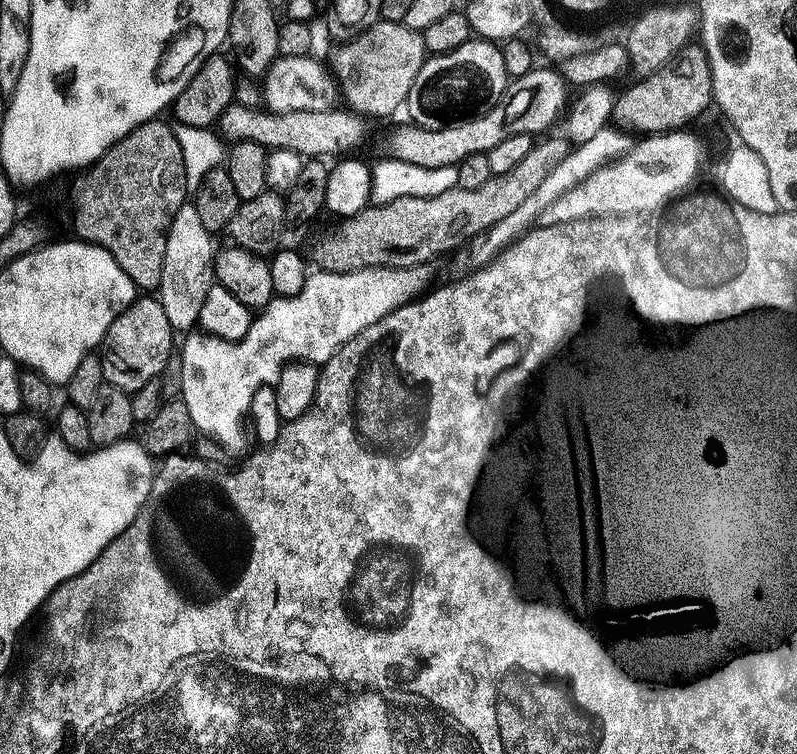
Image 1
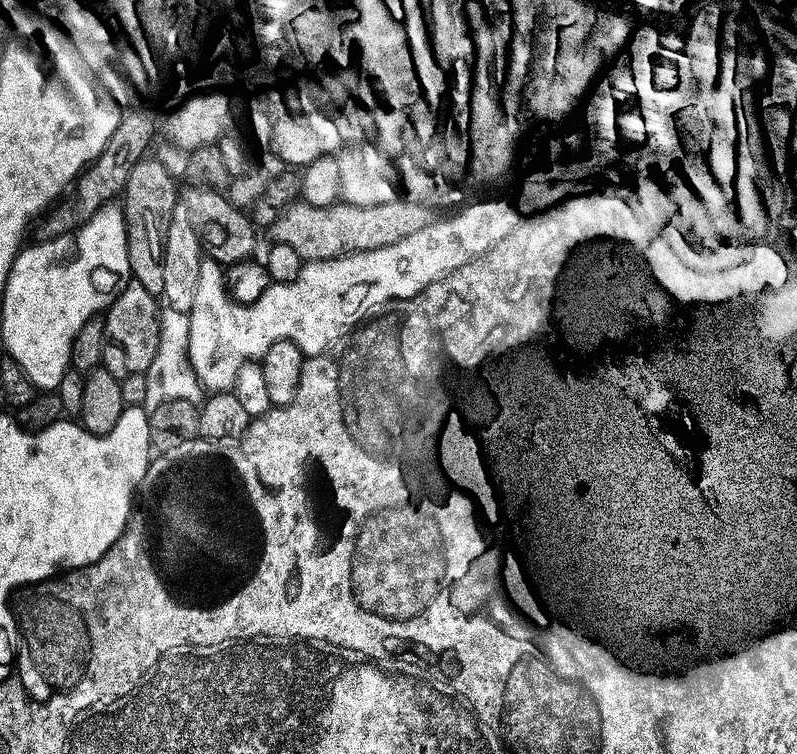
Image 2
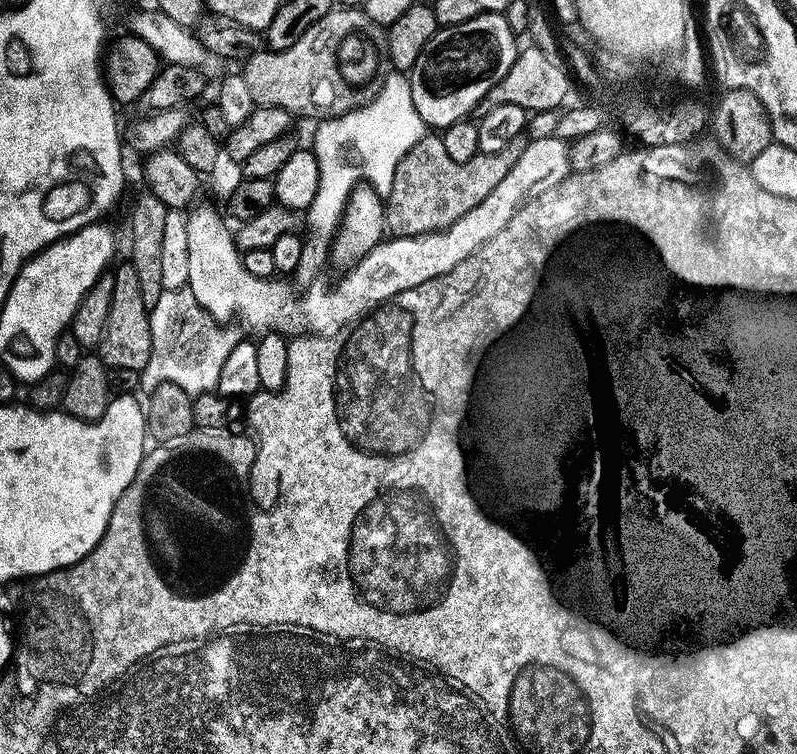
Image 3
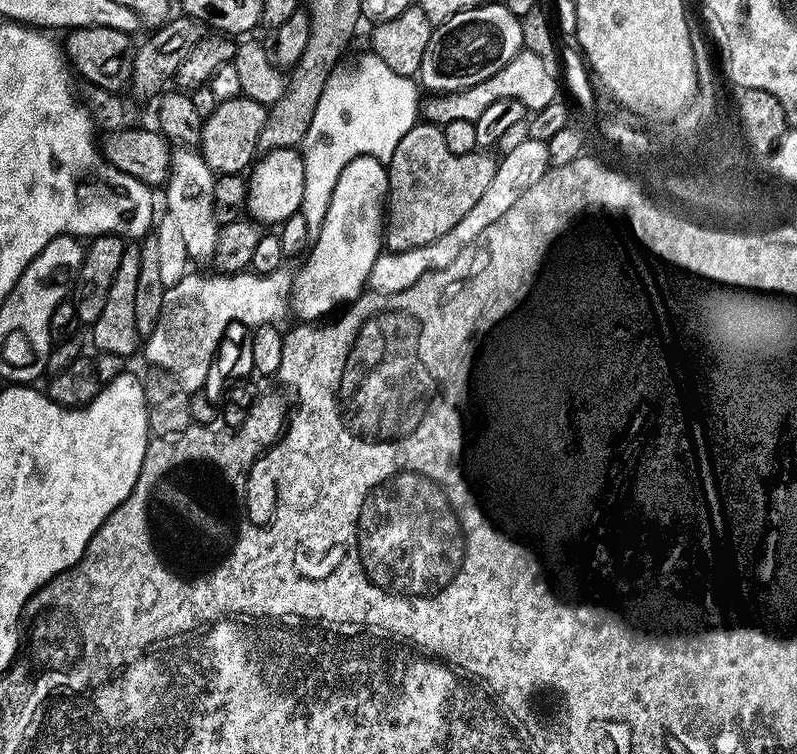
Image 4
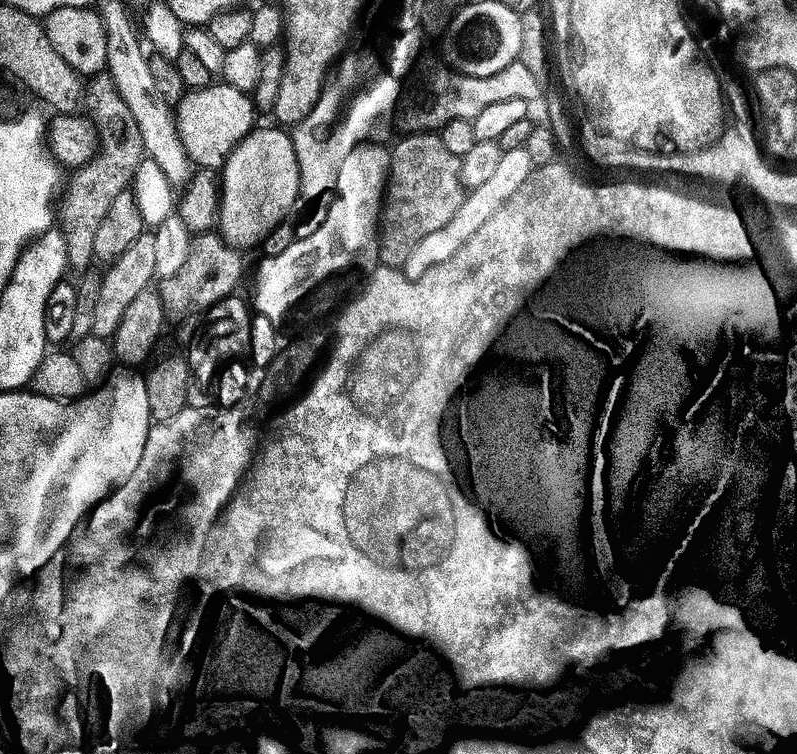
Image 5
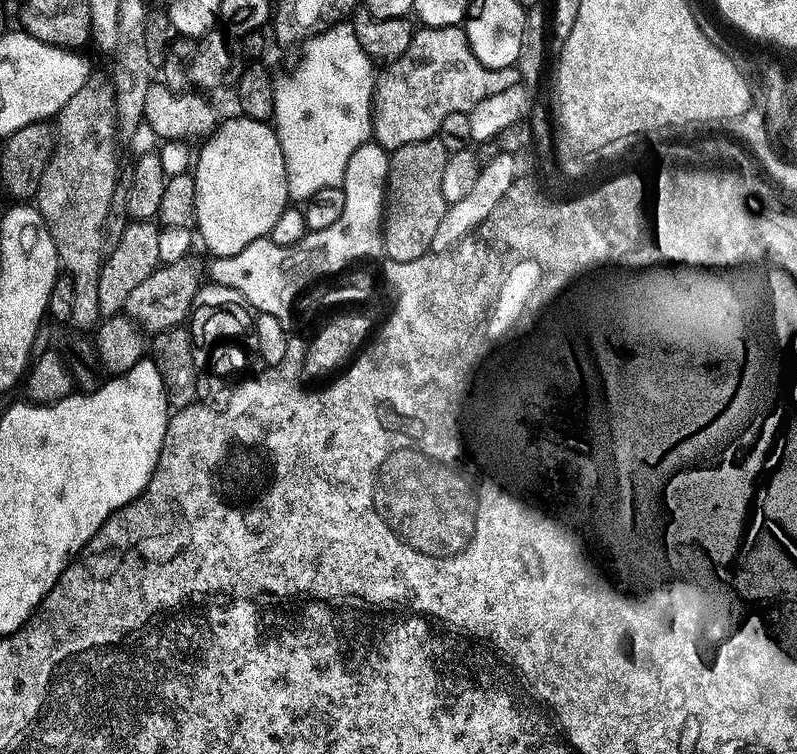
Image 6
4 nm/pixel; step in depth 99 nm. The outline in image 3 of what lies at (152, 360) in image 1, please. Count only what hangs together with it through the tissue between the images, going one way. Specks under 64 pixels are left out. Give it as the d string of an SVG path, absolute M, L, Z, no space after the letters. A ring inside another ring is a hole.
M124 262L120 269L115 269L114 298L110 306L110 322L106 326L104 341L100 343L98 355L113 373L122 370L134 370L140 373L146 370L150 362L153 347L151 333L151 311L142 298L142 281L138 279L138 270L130 262Z

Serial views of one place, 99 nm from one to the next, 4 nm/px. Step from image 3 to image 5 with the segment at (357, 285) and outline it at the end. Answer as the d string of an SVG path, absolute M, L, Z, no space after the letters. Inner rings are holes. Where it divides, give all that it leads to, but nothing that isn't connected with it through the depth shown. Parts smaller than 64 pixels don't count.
M526 148L504 154L497 176L476 192L477 197L484 204L473 204L473 202L467 201L463 204L460 212L458 212L458 216L443 231L430 234L428 238L413 247L402 267L403 275L407 279L417 280L419 276L426 274L434 266L449 261L450 258L460 253L462 246L475 234L478 234L478 231L482 230L486 226L486 222L497 212L499 208L497 202L504 203L509 201L521 189L521 186L525 184L525 180L532 173L532 169L533 164ZM488 202L494 203L486 204Z

